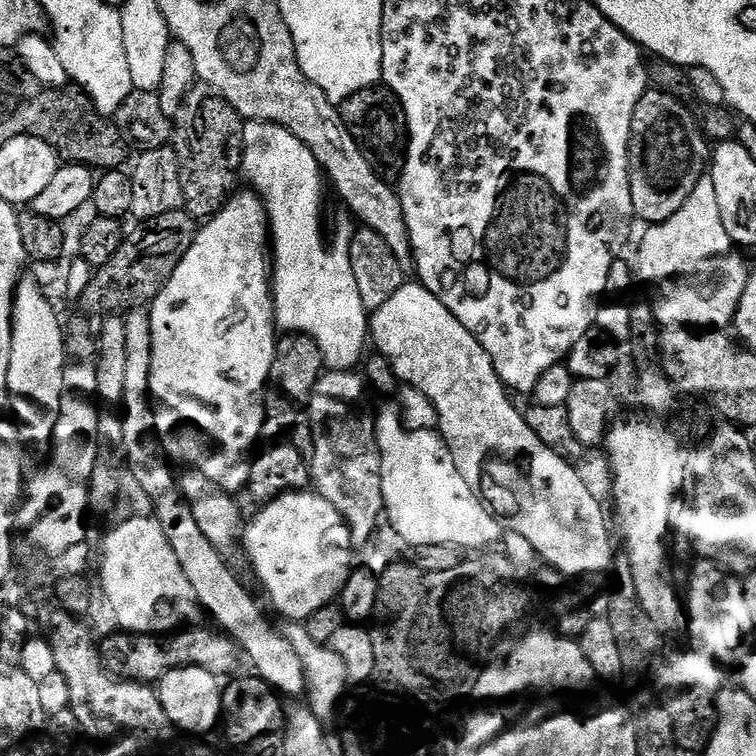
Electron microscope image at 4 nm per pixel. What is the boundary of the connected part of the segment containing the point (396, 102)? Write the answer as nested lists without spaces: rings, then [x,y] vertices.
[[[373,86],[347,96],[339,109],[341,118],[348,123],[350,134],[356,137],[361,148],[368,153],[372,167],[385,180],[395,181],[408,156],[408,119],[400,99],[386,86]]]

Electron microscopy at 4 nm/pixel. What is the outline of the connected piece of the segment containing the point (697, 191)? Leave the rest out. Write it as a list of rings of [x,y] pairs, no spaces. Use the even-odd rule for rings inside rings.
[[[711,175],[701,176],[678,214],[666,222],[651,225],[647,231],[640,244],[640,257],[634,264],[639,279],[641,276],[644,280],[657,280],[661,298],[668,300],[664,312],[672,319],[669,321],[700,330],[720,330],[731,325],[750,269],[744,265],[730,234],[726,234]]]

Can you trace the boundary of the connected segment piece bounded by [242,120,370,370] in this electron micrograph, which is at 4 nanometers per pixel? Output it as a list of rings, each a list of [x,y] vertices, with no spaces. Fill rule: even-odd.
[[[254,120],[244,125],[242,176],[253,184],[249,185],[255,189],[268,210],[270,240],[274,245],[274,252],[277,252],[277,256],[273,255],[270,260],[277,329],[284,334],[314,338],[329,369],[355,369],[365,355],[364,343],[367,345],[370,340],[370,312],[362,302],[362,294],[358,294],[358,282],[354,282],[354,270],[350,266],[352,232],[349,229],[338,229],[333,244],[324,244],[324,236],[320,233],[320,203],[324,200],[324,188],[326,189],[326,177],[320,163],[298,137],[290,134],[290,130],[280,124]]]

